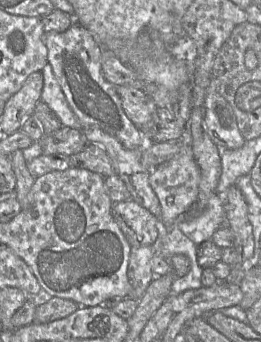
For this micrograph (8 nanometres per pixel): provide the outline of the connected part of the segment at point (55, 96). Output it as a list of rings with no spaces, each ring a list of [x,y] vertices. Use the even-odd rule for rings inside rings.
[[[49,63],[42,69],[42,74],[43,89],[41,100],[58,116],[63,127],[81,130],[81,124],[70,108]]]

